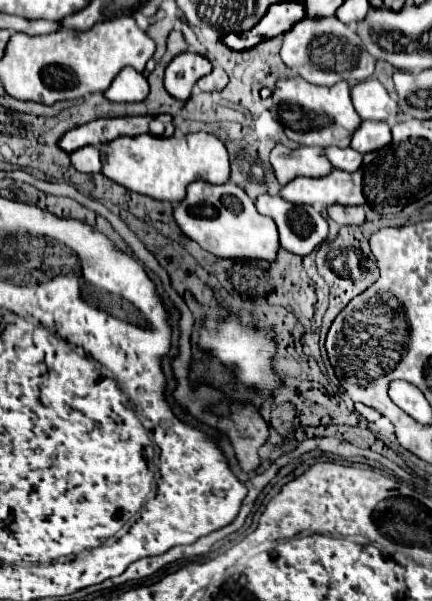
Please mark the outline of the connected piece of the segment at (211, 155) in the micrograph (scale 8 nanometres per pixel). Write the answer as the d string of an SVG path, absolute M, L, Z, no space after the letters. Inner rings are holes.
M195 132L187 136L119 136L111 140L111 144L103 144L103 174L113 182L151 196L163 202L181 202L187 194L187 186L195 180L205 180L211 184L225 184L231 176L231 164L225 144L209 134L209 132Z

